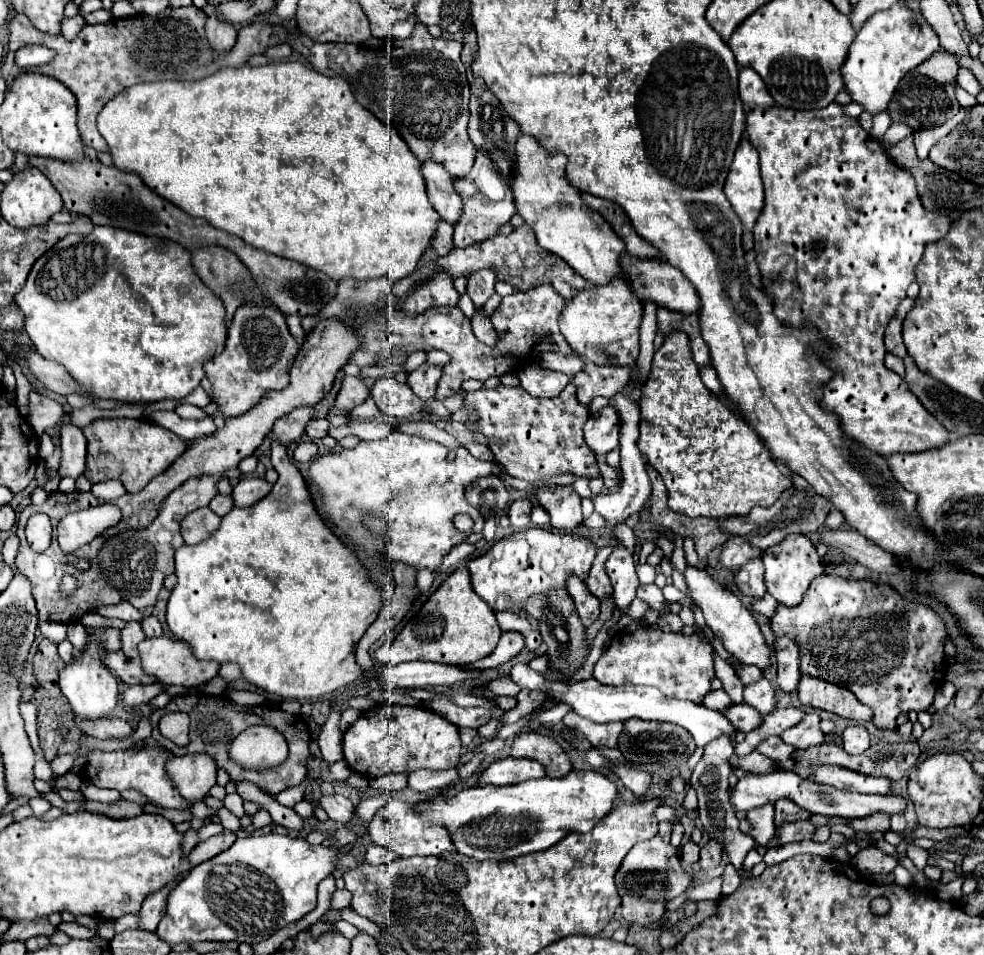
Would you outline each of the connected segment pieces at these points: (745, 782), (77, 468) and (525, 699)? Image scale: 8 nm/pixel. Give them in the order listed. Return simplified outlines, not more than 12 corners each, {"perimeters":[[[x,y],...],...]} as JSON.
{"perimeters":[[[792,771],[748,773],[728,787],[736,811],[786,797],[824,817],[904,813],[898,795],[860,795]],[[70,421],[62,425],[60,477],[86,471],[86,437]],[[522,689],[502,723],[516,723],[542,703],[542,693]]]}

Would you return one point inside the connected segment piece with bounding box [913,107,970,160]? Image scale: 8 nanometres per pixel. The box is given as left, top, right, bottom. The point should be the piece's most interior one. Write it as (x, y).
(923, 140)

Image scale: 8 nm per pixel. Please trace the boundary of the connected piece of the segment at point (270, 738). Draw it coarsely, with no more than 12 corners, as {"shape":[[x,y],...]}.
{"shape":[[250,727],[230,745],[242,769],[278,767],[288,757],[282,733]]}

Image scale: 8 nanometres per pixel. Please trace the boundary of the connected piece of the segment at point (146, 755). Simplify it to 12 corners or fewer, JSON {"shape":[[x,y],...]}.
{"shape":[[88,753],[84,779],[140,791],[162,809],[188,809],[166,779],[170,753]]}

